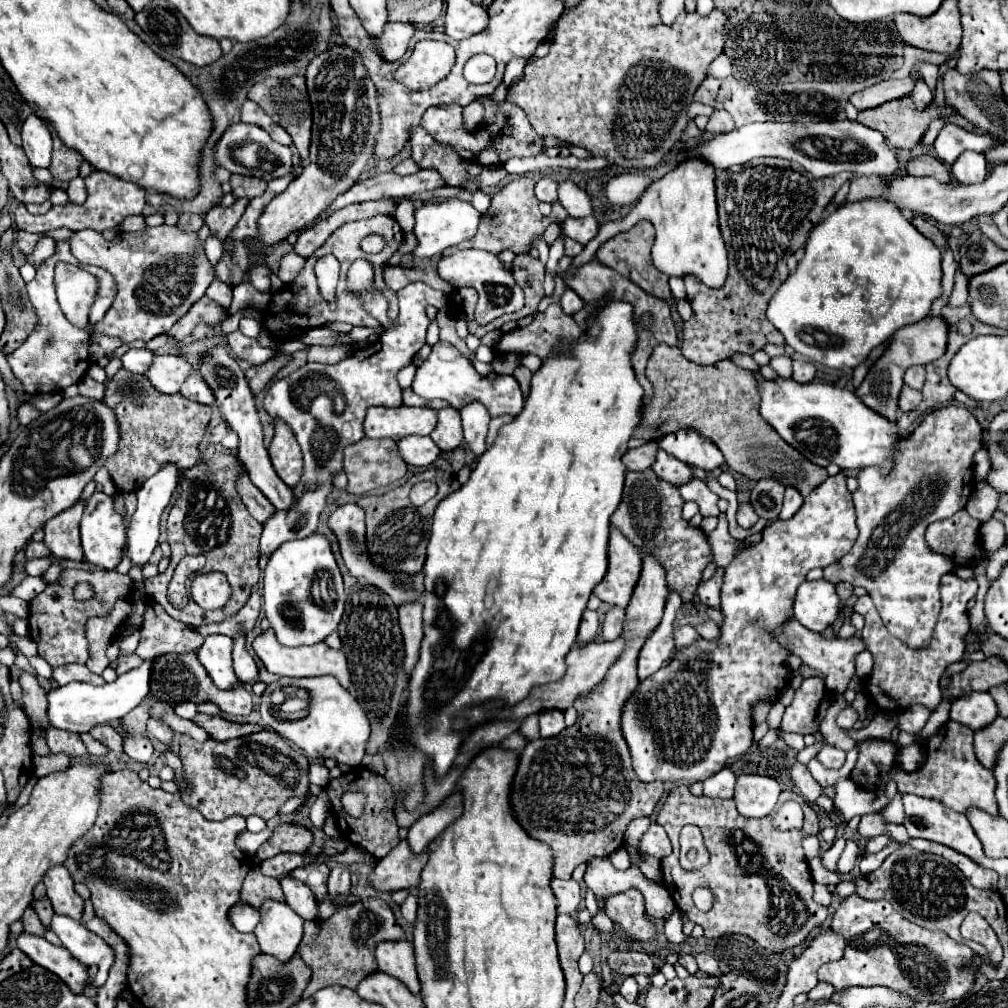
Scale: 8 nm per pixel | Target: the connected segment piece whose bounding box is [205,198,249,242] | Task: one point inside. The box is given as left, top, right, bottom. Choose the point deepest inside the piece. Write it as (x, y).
(220, 220)

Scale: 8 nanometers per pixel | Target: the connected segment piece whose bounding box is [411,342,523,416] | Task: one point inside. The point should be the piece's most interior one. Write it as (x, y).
(447, 374)

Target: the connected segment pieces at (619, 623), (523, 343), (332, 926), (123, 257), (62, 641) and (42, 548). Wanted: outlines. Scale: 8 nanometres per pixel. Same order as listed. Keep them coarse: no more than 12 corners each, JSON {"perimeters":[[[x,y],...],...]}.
{"perimeters":[[[611,608],[603,620],[603,638],[621,636],[625,610]],[[559,302],[501,336],[499,352],[545,358],[583,330]],[[377,898],[305,922],[303,992],[355,990],[379,942],[405,940]],[[177,226],[69,238],[117,296],[77,326],[123,342],[169,332],[213,266]],[[55,582],[29,602],[29,624],[51,668],[85,664],[85,622],[97,602],[67,598],[79,582]],[[29,542],[25,546],[27,560],[45,558],[49,550],[43,542]]]}

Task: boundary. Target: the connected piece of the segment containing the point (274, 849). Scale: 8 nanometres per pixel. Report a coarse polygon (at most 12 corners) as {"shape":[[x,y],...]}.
{"shape":[[279,824],[257,850],[263,862],[281,852],[301,854],[313,834],[299,824]]}

